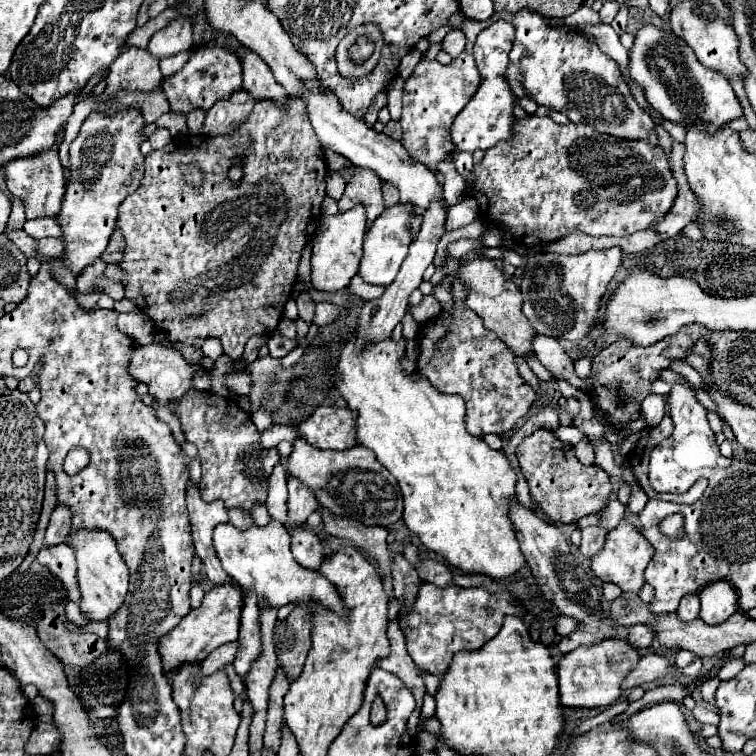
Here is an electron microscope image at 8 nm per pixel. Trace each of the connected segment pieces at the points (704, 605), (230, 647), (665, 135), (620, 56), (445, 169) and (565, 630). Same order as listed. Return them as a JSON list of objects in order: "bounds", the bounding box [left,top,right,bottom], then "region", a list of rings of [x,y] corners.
[{"bounds":[699,580,737,624],"region":[[[723,580],[717,584],[709,584],[699,592],[701,598],[701,620],[705,624],[721,624],[733,612],[737,612],[737,592],[735,588]]]},{"bounds":[201,642,237,676],"region":[[[231,642],[231,644],[225,644],[225,646],[219,646],[215,648],[203,662],[201,662],[201,672],[205,676],[217,672],[217,670],[223,670],[229,662],[233,662],[237,656],[237,642]]]},{"bounds":[654,120,673,158],"region":[[[655,120],[654,123],[657,136],[659,136],[659,144],[663,146],[665,154],[667,154],[667,158],[669,158],[669,154],[671,154],[671,144],[673,144],[673,138],[671,138],[671,134],[669,134],[667,130],[663,130],[663,128],[661,128],[659,120]]]},{"bounds":[583,24,629,77],"region":[[[597,24],[597,26],[583,26],[583,34],[593,40],[607,56],[611,56],[619,68],[623,77],[627,74],[627,65],[629,64],[629,52],[627,48],[623,48],[623,44],[619,42],[617,32],[611,26],[605,24]]]},{"bounds":[437,156,465,206],"region":[[[447,156],[439,166],[437,172],[441,172],[445,176],[445,186],[443,186],[443,196],[445,202],[449,206],[455,206],[461,202],[463,194],[465,194],[465,180],[459,176],[459,172],[453,166],[453,158]]]},{"bounds":[555,616,577,636],"region":[[[555,616],[555,632],[559,632],[559,636],[569,636],[575,632],[577,628],[577,620],[571,620],[569,616]]]}]

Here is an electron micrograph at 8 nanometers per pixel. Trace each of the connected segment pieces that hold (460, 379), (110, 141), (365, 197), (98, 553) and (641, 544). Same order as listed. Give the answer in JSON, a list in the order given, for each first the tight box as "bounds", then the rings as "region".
[{"bounds":[417,280,535,436],"region":[[[461,280],[453,282],[451,296],[455,308],[442,310],[441,314],[427,320],[417,332],[417,372],[425,376],[439,392],[459,394],[465,400],[465,424],[471,436],[503,436],[529,412],[535,402],[535,390],[521,378],[515,356],[509,352],[509,348],[505,348],[495,332],[489,332],[483,326],[477,312],[465,306],[467,290]]]},{"bounds":[57,108,145,276],"region":[[[127,108],[111,114],[91,112],[77,138],[71,142],[71,182],[65,190],[63,208],[57,218],[61,222],[65,242],[65,258],[61,260],[77,276],[89,262],[103,254],[117,222],[119,204],[123,198],[133,194],[143,180],[145,156],[139,152],[143,128],[145,120],[139,108]]]},{"bounds":[339,168,383,228],"region":[[[357,168],[353,180],[347,184],[343,198],[339,200],[339,212],[345,212],[357,204],[363,204],[367,210],[367,228],[383,212],[383,192],[381,178],[365,168]]]},{"bounds":[69,532,129,622],"region":[[[77,532],[69,536],[69,544],[77,558],[77,578],[81,586],[81,614],[91,622],[107,622],[109,614],[117,612],[129,592],[129,570],[117,552],[115,540],[105,532]]]},{"bounds":[591,520,653,592],"region":[[[623,520],[615,530],[607,532],[605,546],[597,552],[597,556],[591,558],[591,570],[601,582],[613,582],[617,584],[623,592],[639,592],[641,586],[645,584],[643,572],[653,558],[653,546],[637,526],[633,526],[629,520]]]}]

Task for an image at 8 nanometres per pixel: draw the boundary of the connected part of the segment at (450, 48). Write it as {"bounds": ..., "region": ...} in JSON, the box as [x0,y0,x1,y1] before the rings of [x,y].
{"bounds":[443,30,465,58],"region":[[[451,30],[445,38],[443,38],[443,50],[447,52],[447,54],[451,54],[453,58],[457,58],[457,54],[461,54],[463,52],[463,48],[465,48],[465,34],[461,32],[461,30]]]}

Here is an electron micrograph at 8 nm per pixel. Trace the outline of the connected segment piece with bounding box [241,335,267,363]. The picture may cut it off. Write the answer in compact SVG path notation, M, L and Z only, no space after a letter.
M263 335L251 337L247 341L241 360L248 363L255 361L255 359L258 357L259 348L262 346L262 344L265 344L266 341L267 340Z

